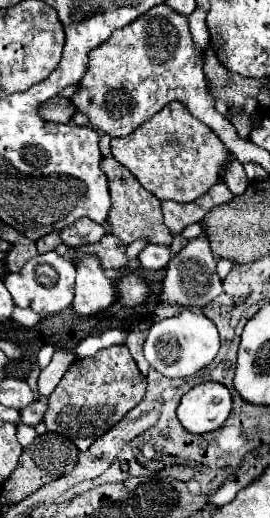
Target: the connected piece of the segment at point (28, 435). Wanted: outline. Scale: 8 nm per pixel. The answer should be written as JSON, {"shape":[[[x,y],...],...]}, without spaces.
{"shape":[[[21,422],[17,424],[17,440],[21,446],[29,446],[35,440],[35,436],[37,436],[37,432],[33,426],[25,426]]]}

